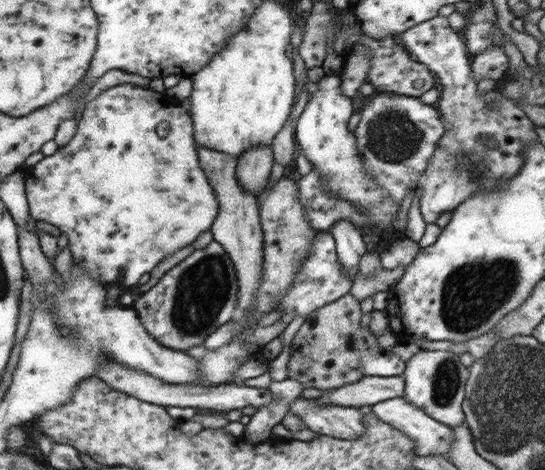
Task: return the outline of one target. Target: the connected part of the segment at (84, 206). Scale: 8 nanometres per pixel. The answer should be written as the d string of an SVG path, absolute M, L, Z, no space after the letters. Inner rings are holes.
M121 83L107 88L93 98L85 106L85 110L82 110L81 118L77 123L77 131L64 147L59 147L54 154L43 158L36 166L24 169L22 172L25 176L28 210L32 218L35 221L47 222L65 234L69 239L68 245L75 264L85 268L91 274L91 278L95 278L97 282L118 283L123 287L137 284L141 276L155 270L157 264L161 264L161 260L165 260L167 256L175 254L177 250L191 245L201 233L210 230L219 214L215 192L211 188L207 176L203 173L197 156L197 144L193 138L193 122L187 109L177 105L177 102L180 102L180 99L171 99L169 95L165 95L165 92L157 93L157 91L136 84ZM161 122L169 124L169 131L163 137L159 135L158 131Z

